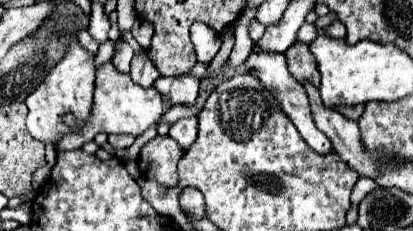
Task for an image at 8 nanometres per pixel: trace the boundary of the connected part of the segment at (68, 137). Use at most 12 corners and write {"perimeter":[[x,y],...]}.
{"perimeter":[[113,62],[97,68],[93,108],[57,152],[79,150],[95,134],[143,134],[163,114],[155,86],[137,86]]}

